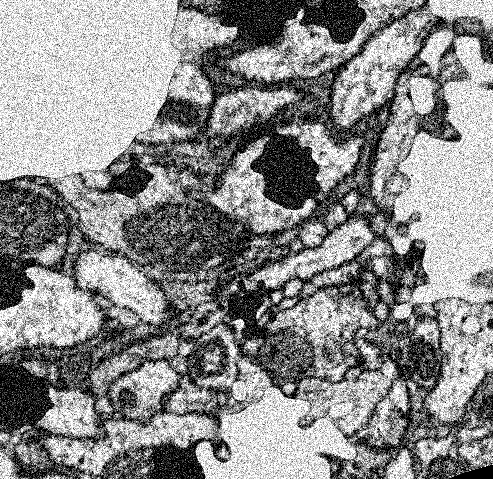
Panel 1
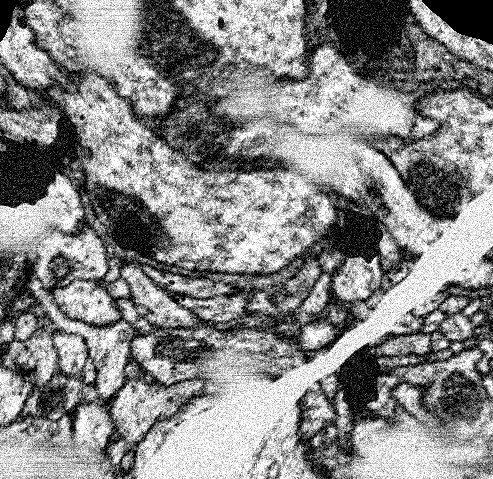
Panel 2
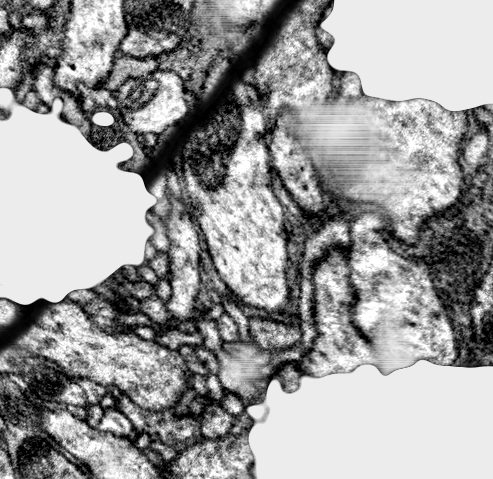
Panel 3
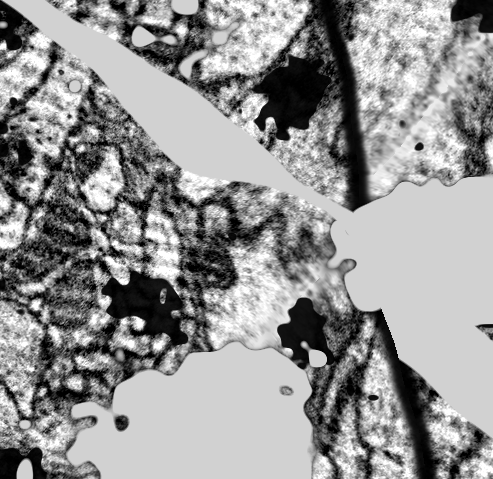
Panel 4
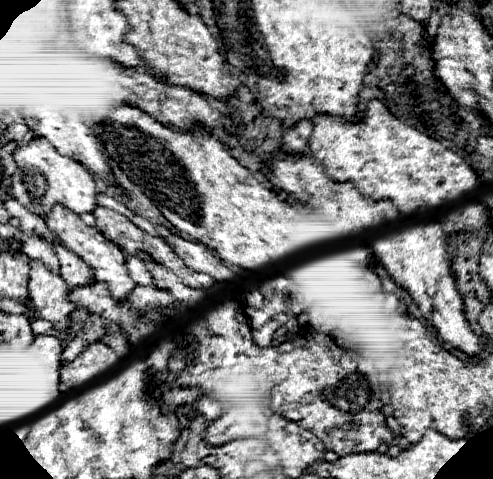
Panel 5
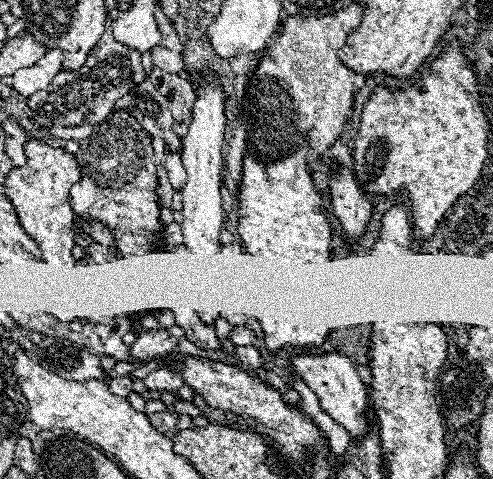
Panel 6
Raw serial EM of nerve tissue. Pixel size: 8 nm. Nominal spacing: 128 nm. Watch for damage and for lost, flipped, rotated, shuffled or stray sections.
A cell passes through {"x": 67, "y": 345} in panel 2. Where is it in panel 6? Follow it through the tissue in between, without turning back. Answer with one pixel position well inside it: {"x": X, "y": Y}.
{"x": 26, "y": 82}

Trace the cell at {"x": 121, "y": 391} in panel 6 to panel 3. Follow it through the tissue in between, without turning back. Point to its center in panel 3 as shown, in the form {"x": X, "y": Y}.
{"x": 93, "y": 392}

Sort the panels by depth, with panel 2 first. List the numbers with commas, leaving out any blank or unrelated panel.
2, 5, 3, 4, 6, 1

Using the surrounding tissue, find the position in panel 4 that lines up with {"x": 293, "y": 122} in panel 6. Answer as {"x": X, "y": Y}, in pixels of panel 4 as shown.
{"x": 261, "y": 248}

